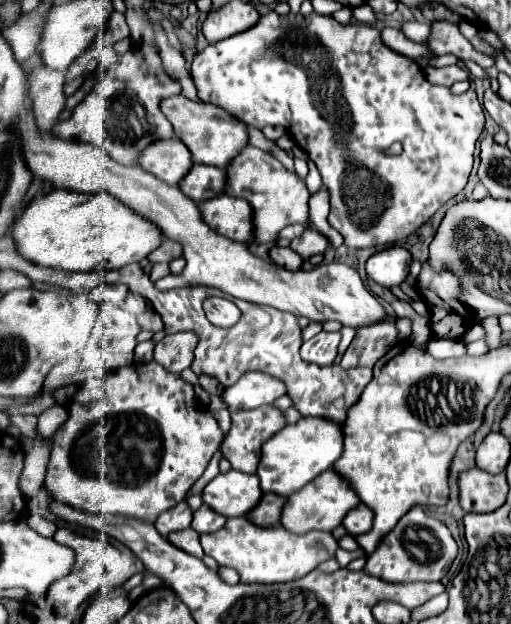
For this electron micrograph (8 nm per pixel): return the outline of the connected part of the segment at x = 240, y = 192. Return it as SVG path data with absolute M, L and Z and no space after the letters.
M246 146L228 166L228 188L226 194L244 198L254 208L254 226L256 226L256 240L274 242L278 232L290 224L308 226L308 198L310 192L302 178L294 172L286 170L274 156L262 152L254 146Z

